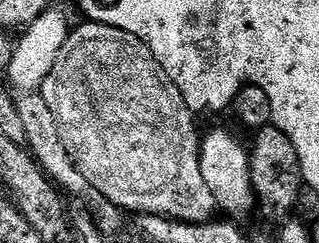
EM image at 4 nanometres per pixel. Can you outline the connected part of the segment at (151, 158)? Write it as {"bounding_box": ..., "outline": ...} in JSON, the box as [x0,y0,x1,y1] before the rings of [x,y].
{"bounding_box":[39,21,217,224],"outline":[[[82,21],[82,26],[72,31],[69,39],[63,44],[59,56],[55,60],[55,68],[51,68],[51,76],[41,85],[39,91],[41,98],[47,100],[51,112],[55,112],[55,120],[59,124],[59,136],[75,164],[75,168],[83,177],[96,188],[111,204],[115,204],[118,210],[137,214],[136,216],[156,216],[158,218],[172,218],[179,222],[196,222],[204,224],[214,217],[217,205],[215,196],[207,189],[207,183],[203,181],[203,172],[199,169],[199,156],[201,155],[201,138],[197,134],[197,126],[193,111],[187,108],[183,100],[183,92],[167,76],[167,72],[153,58],[151,48],[139,36],[131,36],[131,32],[123,32],[114,26],[108,26],[102,22]]]}

